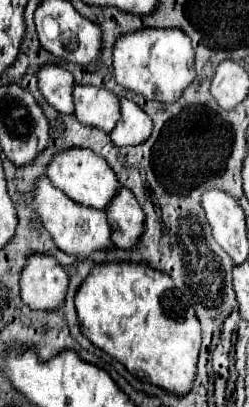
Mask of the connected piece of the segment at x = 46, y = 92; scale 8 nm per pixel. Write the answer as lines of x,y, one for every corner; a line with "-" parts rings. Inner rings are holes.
41,65
37,71
37,85
43,99
59,113
73,113
73,77
59,65

